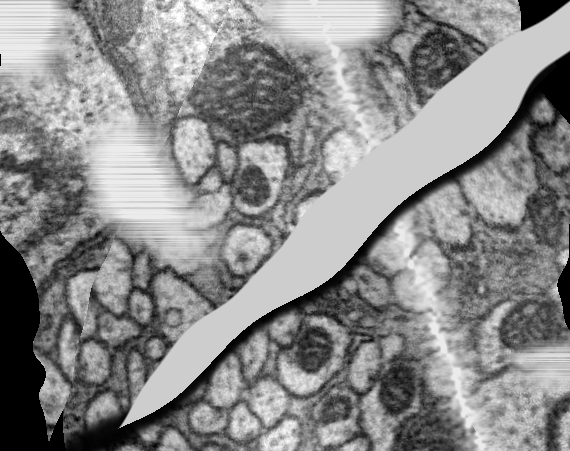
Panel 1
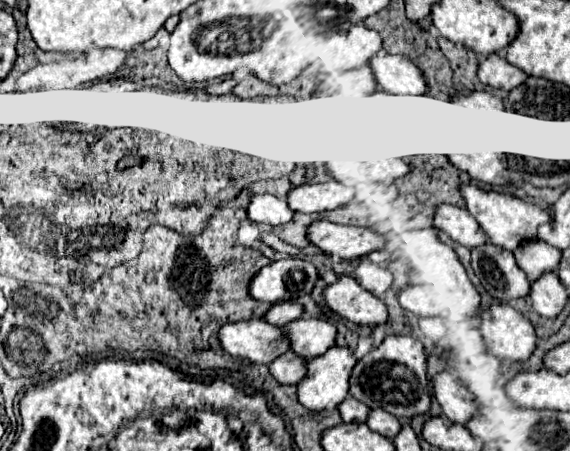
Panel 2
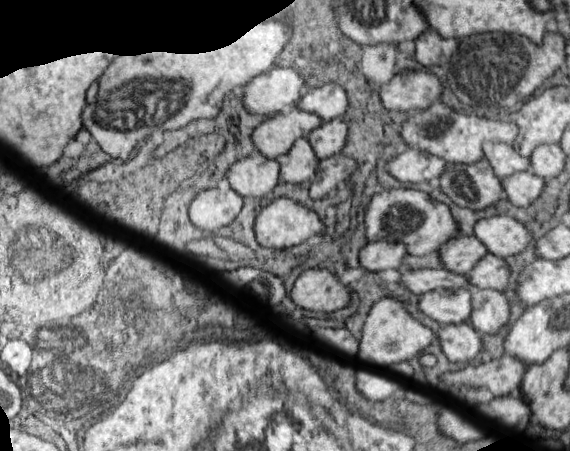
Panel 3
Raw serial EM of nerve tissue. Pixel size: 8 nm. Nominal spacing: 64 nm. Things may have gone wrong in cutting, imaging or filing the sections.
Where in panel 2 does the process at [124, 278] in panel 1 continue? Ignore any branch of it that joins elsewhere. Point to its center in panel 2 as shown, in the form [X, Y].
[352, 446]

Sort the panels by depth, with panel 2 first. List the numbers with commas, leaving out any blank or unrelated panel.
2, 3, 1

